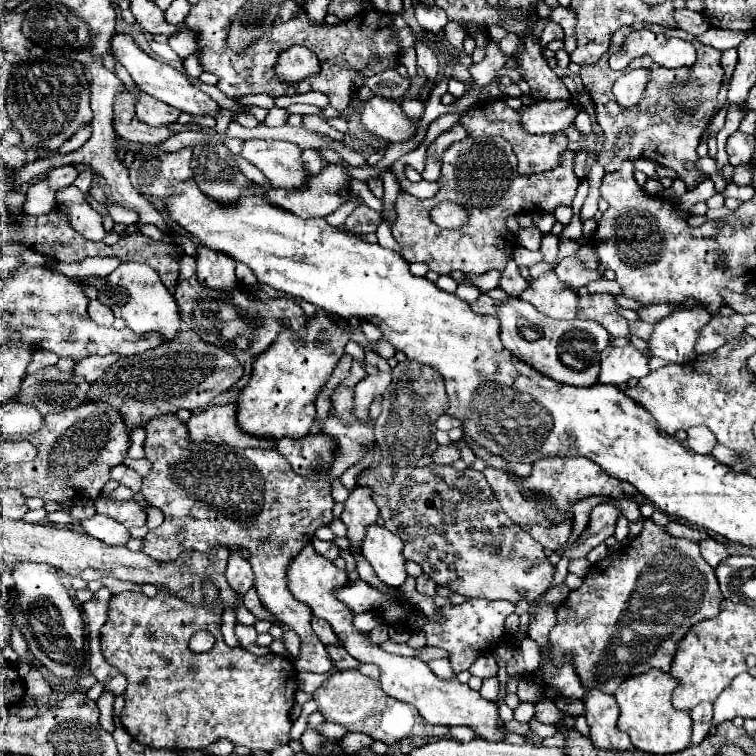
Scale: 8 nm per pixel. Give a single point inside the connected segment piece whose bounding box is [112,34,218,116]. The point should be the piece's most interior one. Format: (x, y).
(162, 81)

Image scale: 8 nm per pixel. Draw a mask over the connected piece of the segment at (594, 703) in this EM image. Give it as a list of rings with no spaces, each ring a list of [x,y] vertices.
[[[588,690],[584,698],[586,720],[590,726],[590,738],[596,748],[604,750],[630,750],[630,738],[618,728],[618,712],[616,698],[604,694],[602,690]]]

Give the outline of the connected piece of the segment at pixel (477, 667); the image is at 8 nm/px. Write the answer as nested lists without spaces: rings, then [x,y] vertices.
[[[492,654],[478,658],[478,660],[474,662],[474,666],[470,668],[470,674],[472,674],[472,676],[480,676],[480,678],[496,676],[496,672],[498,672],[498,664],[496,664],[496,660],[494,660]]]

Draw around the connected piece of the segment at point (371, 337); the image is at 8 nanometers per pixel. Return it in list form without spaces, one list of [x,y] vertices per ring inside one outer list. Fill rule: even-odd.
[[[360,322],[360,324],[362,324],[362,334],[366,336],[366,340],[370,344],[378,344],[382,340],[382,334],[374,324],[370,324],[370,322]]]

